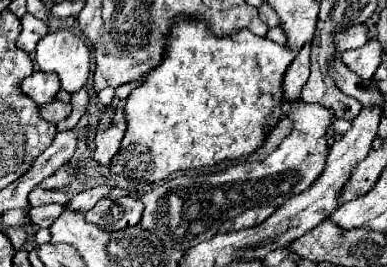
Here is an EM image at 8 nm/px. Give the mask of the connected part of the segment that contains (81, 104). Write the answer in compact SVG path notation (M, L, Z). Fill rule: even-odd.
M80 89L72 95L72 115L68 119L64 119L60 125L56 125L58 131L72 129L80 121L80 117L84 115L86 109L88 109L88 93L86 93L86 89Z

